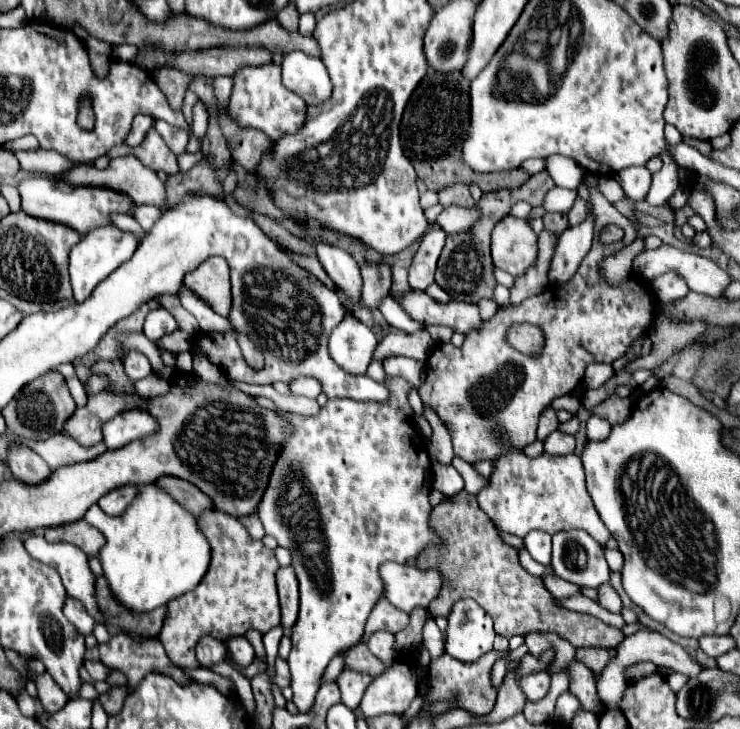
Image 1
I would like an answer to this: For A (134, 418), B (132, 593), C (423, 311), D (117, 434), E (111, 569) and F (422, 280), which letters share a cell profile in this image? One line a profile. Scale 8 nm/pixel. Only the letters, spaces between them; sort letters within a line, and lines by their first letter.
A D
B E
C
F

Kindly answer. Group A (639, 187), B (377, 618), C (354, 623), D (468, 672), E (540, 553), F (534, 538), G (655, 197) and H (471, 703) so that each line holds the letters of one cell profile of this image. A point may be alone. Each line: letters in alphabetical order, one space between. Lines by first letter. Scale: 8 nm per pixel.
A
B
C
D H
E F
G

